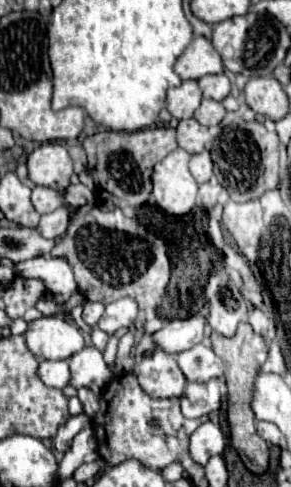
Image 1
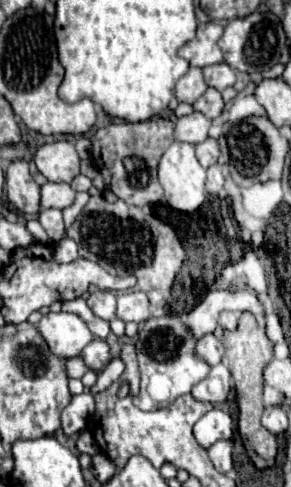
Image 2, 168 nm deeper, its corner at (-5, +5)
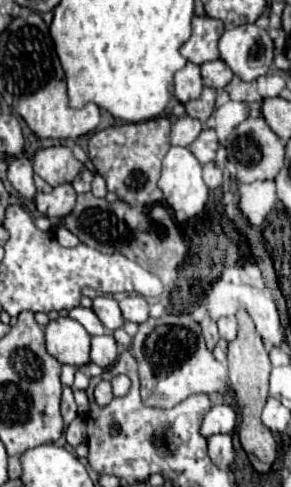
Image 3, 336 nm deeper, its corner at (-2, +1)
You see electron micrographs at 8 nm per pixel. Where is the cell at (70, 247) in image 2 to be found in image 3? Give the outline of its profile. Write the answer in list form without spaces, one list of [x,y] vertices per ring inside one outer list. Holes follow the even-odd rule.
[[[59,226],[59,228],[57,228],[55,238],[57,238],[57,242],[59,242],[61,246],[65,246],[65,248],[73,248],[73,246],[77,246],[77,244],[79,244],[77,236],[73,236],[73,234],[71,234],[67,228],[63,228],[63,226]]]

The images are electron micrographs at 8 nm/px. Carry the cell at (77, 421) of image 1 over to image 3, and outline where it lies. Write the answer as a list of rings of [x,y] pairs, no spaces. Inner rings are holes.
[[[63,388],[63,398],[61,398],[61,414],[65,420],[65,426],[71,424],[73,418],[77,418],[77,404],[73,400],[71,388]]]

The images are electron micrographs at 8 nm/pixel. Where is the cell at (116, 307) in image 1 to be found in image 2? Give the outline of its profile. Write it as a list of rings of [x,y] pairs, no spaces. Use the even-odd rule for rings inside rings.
[[[144,292],[118,294],[116,316],[124,322],[144,322],[150,318],[150,302]]]

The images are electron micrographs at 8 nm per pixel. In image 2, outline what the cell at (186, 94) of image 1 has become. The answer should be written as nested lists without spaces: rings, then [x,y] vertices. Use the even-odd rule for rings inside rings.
[[[190,68],[176,84],[176,98],[178,102],[188,102],[194,104],[204,92],[206,92],[206,82],[202,76],[200,68]]]

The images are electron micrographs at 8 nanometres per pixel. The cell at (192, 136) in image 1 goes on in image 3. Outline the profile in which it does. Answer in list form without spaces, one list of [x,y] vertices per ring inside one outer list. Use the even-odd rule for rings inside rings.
[[[181,116],[175,120],[173,128],[171,128],[171,144],[173,146],[189,146],[203,130],[203,122],[199,122],[197,118],[191,116]]]

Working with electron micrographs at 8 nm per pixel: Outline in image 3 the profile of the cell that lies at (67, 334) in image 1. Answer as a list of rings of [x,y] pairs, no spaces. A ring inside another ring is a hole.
[[[57,318],[45,326],[47,352],[61,364],[75,368],[89,364],[89,340],[87,330],[73,318]]]

